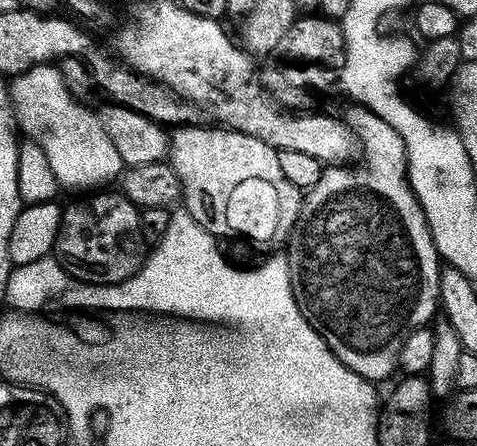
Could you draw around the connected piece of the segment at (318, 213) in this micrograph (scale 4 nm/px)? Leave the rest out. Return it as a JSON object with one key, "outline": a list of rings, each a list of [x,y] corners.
{"outline":[[[364,114],[360,118],[360,123],[355,123],[354,129],[358,135],[359,145],[362,147],[364,163],[361,166],[332,164],[324,169],[318,184],[314,184],[312,189],[303,195],[300,215],[286,243],[292,295],[302,312],[302,316],[324,337],[324,343],[328,345],[330,352],[334,352],[334,356],[338,356],[338,360],[342,360],[342,364],[346,364],[346,368],[358,372],[358,376],[362,376],[373,384],[380,384],[383,378],[390,377],[394,372],[397,373],[400,361],[399,350],[404,343],[404,335],[409,334],[412,330],[427,327],[433,321],[432,316],[437,315],[442,265],[442,259],[436,253],[436,245],[432,239],[424,210],[421,208],[420,201],[416,198],[411,184],[408,183],[408,153],[404,147],[404,137],[400,135],[400,131],[387,117],[384,118],[379,118],[376,114]]]}

